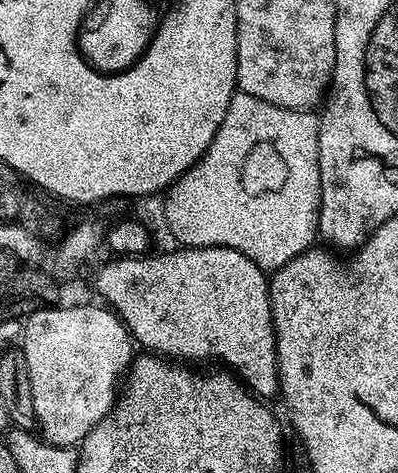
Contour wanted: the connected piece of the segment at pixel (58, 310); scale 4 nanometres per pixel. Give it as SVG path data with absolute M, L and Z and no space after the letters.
M58 304L48 310L37 310L28 318L24 319L23 326L25 331L21 334L21 346L19 353L25 360L26 371L29 373L29 382L31 388L31 400L34 401L34 416L36 418L36 429L39 431L40 437L46 442L50 442L53 446L76 447L91 432L91 428L95 428L95 424L99 424L105 415L113 409L114 402L117 401L119 387L123 382L123 375L128 371L135 357L135 343L129 336L129 329L121 323L120 317L112 309L106 308L104 305L97 306L64 306Z

